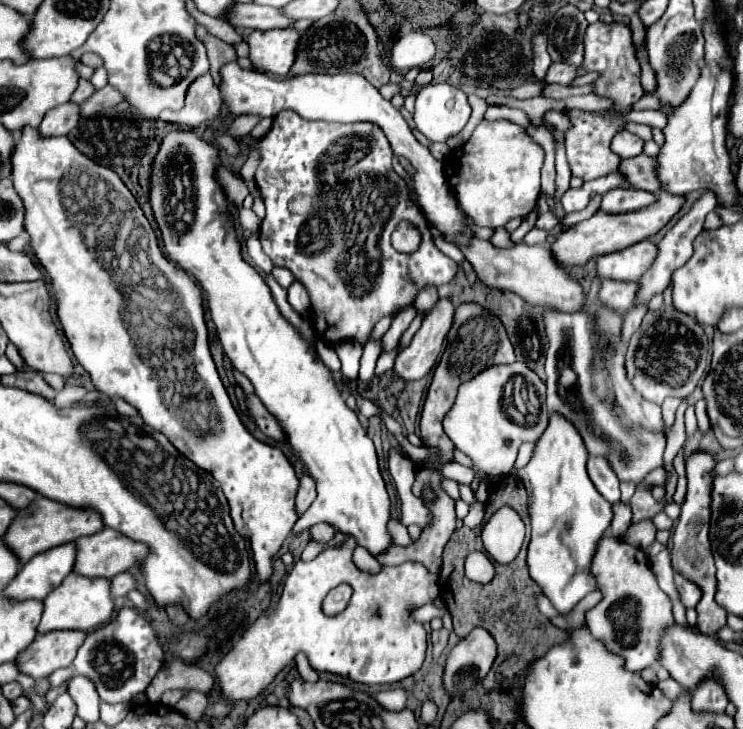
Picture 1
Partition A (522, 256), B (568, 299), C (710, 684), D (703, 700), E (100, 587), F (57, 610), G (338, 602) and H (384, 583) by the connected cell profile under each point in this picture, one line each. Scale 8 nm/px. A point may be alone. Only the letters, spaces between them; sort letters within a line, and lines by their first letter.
A B
C D
E F
G
H

